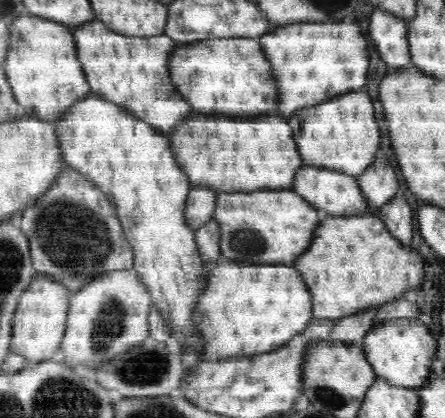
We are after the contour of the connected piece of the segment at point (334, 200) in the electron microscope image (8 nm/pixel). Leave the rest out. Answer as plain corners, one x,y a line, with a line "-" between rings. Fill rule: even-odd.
305,166
300,168
296,174
295,181
290,189
293,189
300,196
304,196
313,207
316,207
323,215
331,216
353,216
363,215
367,211
368,196
364,194
356,176
347,175
345,172

